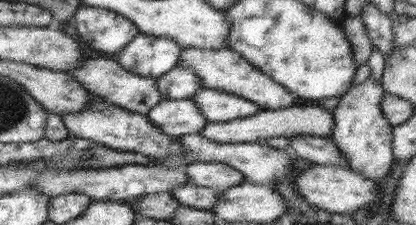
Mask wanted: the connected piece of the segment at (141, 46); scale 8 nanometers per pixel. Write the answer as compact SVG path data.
M139 32L120 53L113 54L123 68L141 76L158 78L181 59L183 47L175 40Z

